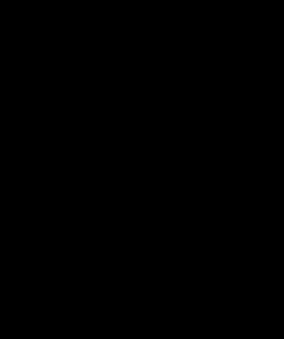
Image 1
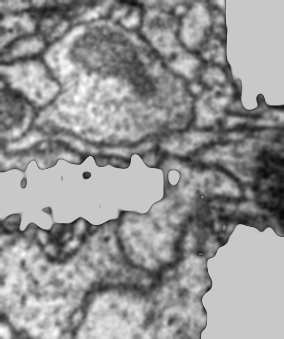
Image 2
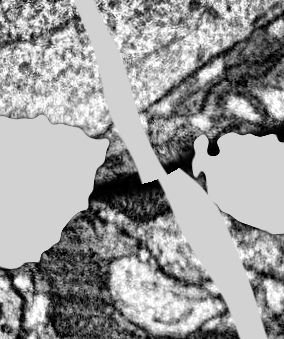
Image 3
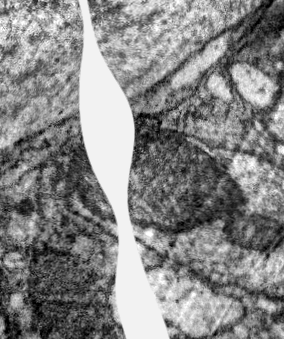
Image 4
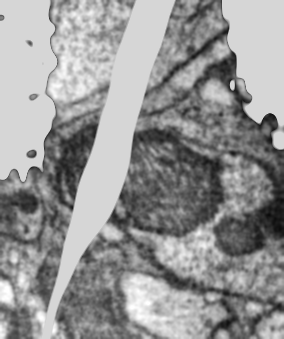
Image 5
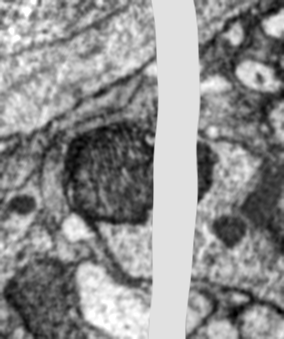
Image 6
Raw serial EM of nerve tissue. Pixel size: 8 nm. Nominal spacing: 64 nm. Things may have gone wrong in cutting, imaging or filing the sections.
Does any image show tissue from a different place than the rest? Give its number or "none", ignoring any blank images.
2

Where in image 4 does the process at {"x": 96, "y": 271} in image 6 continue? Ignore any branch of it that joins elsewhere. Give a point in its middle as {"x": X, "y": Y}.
{"x": 189, "y": 301}

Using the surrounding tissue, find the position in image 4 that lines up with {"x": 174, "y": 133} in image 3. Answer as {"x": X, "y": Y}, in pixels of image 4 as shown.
{"x": 181, "y": 108}

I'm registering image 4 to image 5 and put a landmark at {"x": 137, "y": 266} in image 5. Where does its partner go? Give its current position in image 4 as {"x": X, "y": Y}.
{"x": 111, "y": 263}

